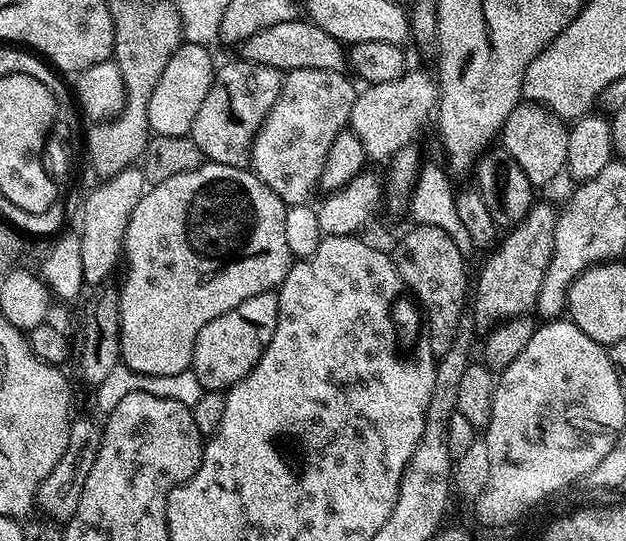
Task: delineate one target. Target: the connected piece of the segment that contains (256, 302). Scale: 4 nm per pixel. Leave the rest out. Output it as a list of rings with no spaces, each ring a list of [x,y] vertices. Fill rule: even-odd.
[[[275,292],[259,293],[218,315],[202,331],[196,340],[192,356],[191,372],[208,391],[227,391],[252,370],[274,335],[278,319],[278,296]]]

